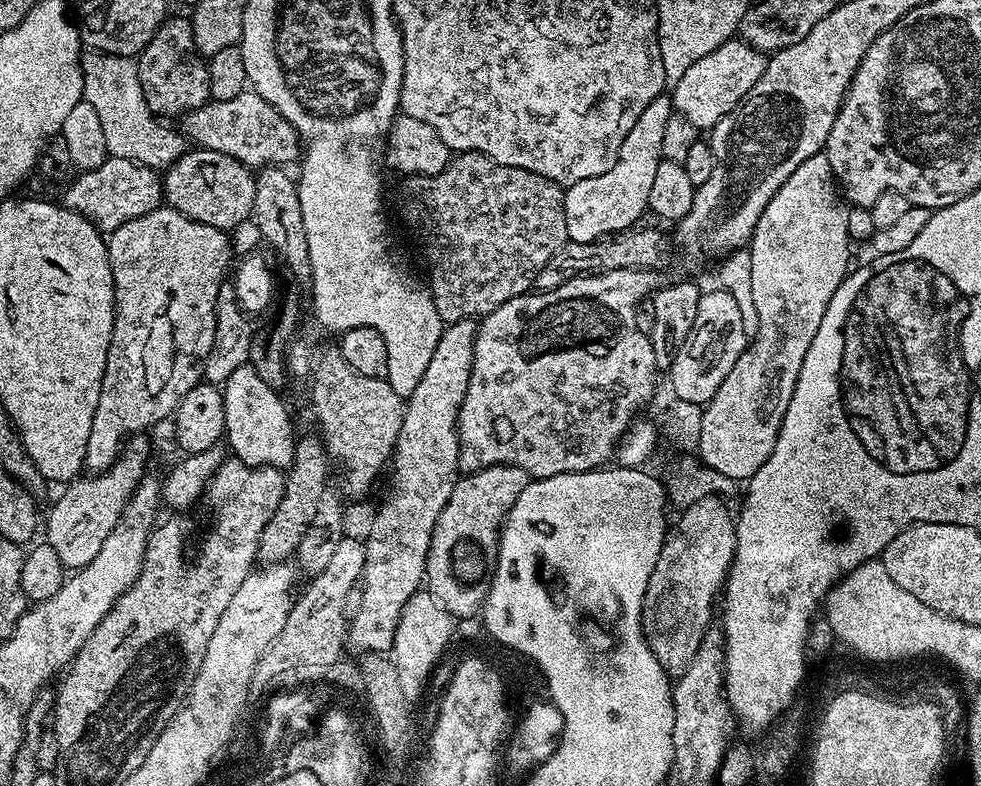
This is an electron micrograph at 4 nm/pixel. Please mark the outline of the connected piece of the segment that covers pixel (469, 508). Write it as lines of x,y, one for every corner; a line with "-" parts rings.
509,464
498,466
486,466
477,472
469,472
457,479
454,490
442,506
442,514
438,514
438,522
434,526
434,534
430,538
430,550
426,562
427,591
431,592
433,598
449,612
453,618
460,616
472,616
481,611
484,600
488,597
488,591
492,585
492,573
496,567
496,556
500,553
500,532
504,529
504,517
518,502
518,494
526,490
530,483
530,477
526,470

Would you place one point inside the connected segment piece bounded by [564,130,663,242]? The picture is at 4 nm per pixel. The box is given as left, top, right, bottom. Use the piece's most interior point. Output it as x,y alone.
596,207

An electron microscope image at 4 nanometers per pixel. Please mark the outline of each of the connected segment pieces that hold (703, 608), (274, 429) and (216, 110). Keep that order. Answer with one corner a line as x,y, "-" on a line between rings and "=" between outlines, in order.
703,496
689,503
689,508
680,516
676,525
671,525
665,535
662,554
658,554
658,562
654,566
654,574
650,574
650,582
646,586
646,594
640,611
640,625
644,640
650,646
654,658
668,673
675,678
684,673
690,664
690,658
698,652
698,646
708,629
713,627
712,611
717,611
718,597
721,595
728,568
736,553
736,521
734,512
727,508
725,501
718,496
=
251,364
238,366
223,384
224,434
231,455
255,468
287,469
294,458
297,433
292,433
288,408
280,401
281,393
266,386
=
245,90
238,98
209,99
207,104
196,108
183,117
182,131
195,147
218,150
218,154
230,154
238,162
253,170
265,166
288,166
302,156
300,135
257,92

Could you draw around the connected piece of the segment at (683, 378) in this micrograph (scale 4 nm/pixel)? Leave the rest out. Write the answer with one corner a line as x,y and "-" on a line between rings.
723,290
705,291
698,302
698,314
690,334
682,342
674,358
670,375
672,375
672,396
677,400
694,400
706,402
714,398
722,378
734,370
734,362
744,353
750,337
744,332
742,317
734,298

